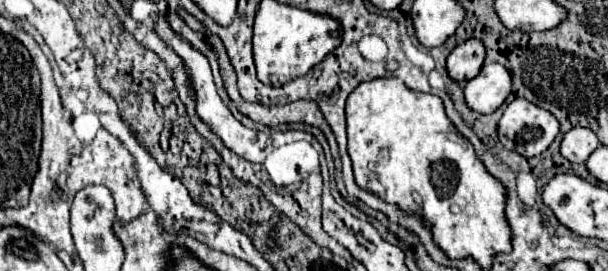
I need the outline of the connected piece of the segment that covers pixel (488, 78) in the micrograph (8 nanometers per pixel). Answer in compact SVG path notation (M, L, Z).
M484 63L482 71L464 85L464 99L476 113L494 113L510 91L512 79L508 69L500 63Z

